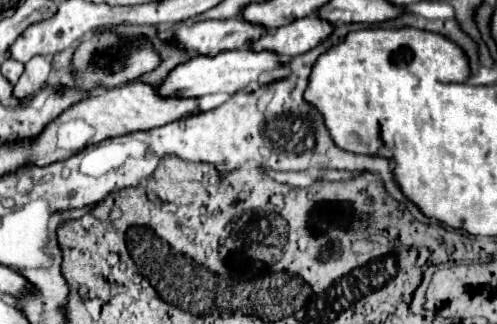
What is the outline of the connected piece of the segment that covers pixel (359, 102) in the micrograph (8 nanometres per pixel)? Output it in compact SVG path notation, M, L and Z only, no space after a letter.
M414 27L358 29L316 59L304 89L304 101L324 117L330 139L340 149L374 155L382 147L376 119L382 103L410 95L422 81L467 85L468 75L470 67L462 49L438 33Z

